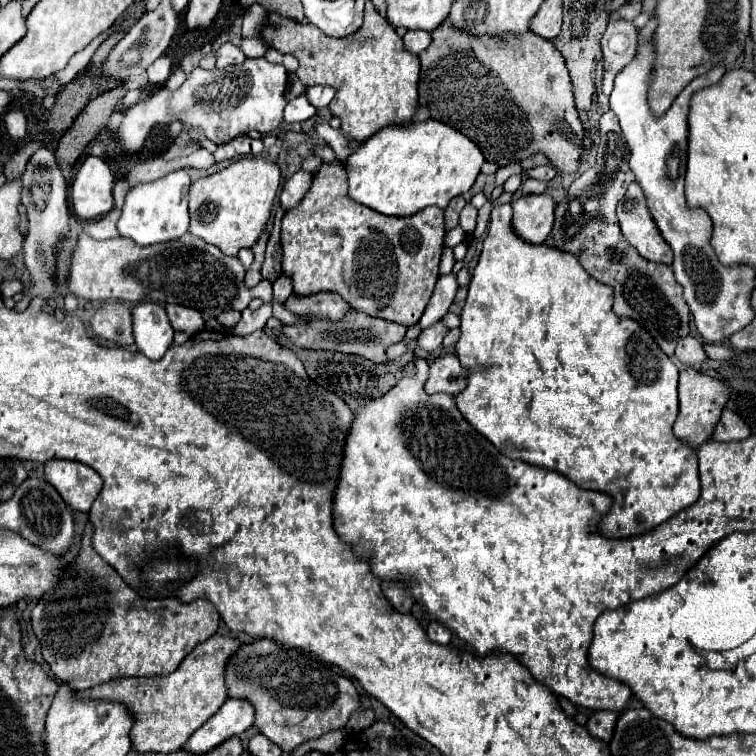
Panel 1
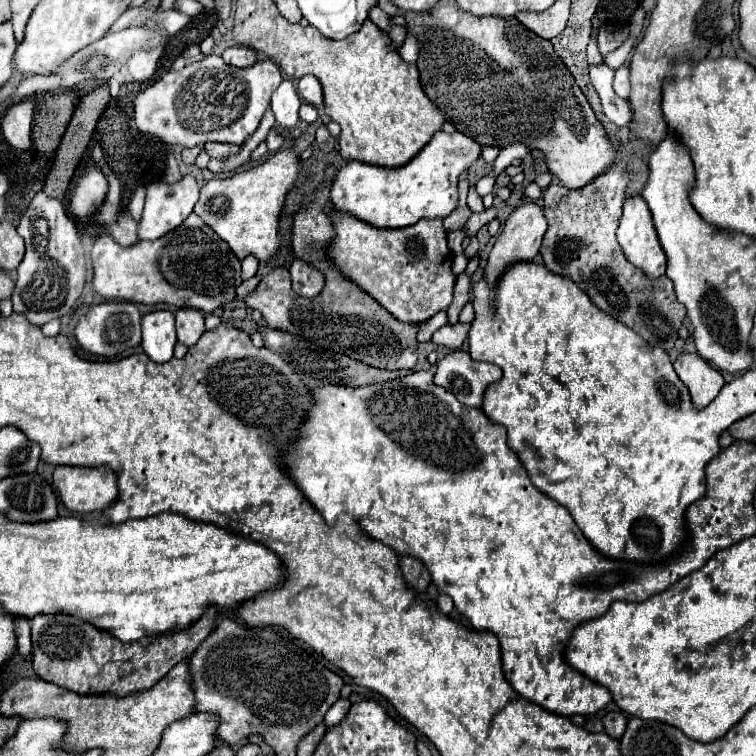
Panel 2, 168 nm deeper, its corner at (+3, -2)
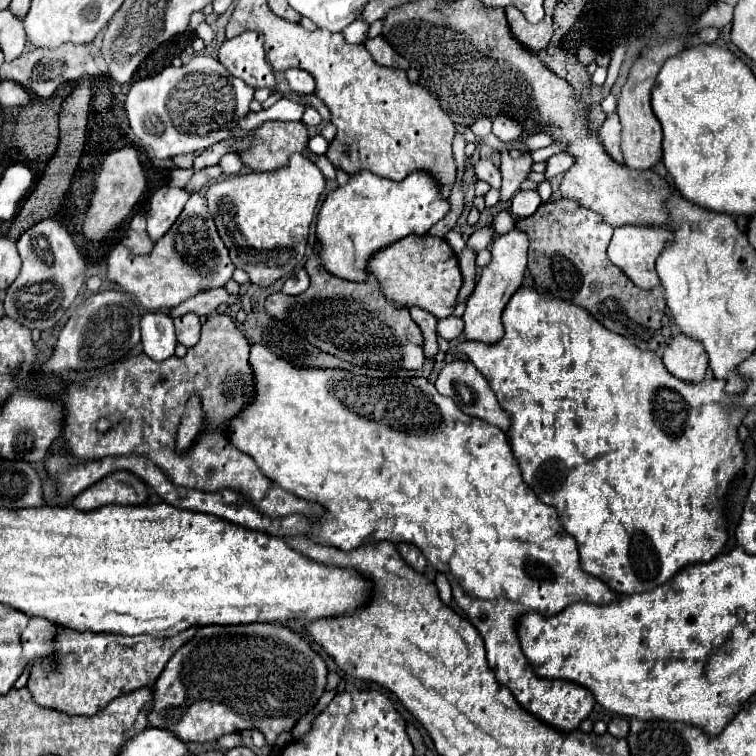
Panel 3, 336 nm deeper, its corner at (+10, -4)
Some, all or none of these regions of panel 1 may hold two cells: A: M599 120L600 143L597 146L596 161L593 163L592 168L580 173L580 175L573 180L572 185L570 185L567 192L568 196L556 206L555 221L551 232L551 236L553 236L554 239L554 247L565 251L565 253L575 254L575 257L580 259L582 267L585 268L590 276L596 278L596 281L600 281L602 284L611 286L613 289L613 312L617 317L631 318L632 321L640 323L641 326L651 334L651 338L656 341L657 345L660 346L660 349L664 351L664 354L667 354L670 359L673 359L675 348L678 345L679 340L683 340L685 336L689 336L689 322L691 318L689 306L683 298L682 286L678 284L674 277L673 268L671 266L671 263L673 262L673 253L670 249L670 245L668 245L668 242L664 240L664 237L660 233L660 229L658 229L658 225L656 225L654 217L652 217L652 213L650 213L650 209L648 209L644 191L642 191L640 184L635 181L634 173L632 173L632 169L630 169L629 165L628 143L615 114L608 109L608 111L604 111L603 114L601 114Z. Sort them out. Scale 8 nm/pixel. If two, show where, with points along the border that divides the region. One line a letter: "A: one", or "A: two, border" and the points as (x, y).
A: two, border (634, 181), (627, 186), (616, 205), (616, 216), (622, 236), (649, 261), (670, 265)

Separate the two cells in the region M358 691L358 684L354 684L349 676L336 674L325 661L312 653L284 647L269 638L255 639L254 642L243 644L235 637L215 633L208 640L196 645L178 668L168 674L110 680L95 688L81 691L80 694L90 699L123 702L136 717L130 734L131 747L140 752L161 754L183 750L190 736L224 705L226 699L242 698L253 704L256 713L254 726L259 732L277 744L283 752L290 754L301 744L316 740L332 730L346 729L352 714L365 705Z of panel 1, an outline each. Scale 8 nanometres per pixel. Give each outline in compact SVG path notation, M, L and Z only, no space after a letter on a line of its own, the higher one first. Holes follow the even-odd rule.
M215 633L196 645L176 670L151 677L124 677L81 691L86 698L123 702L136 717L131 730L132 745L140 752L170 754L183 750L196 729L203 726L228 699L225 671L228 661L243 643L235 637Z
M269 638L255 639L254 642L243 644L228 661L225 681L228 697L250 701L256 713L254 726L286 754L332 730L346 729L352 714L365 705L358 693L358 684L354 684L349 676L336 674L325 661L319 659L319 656L300 649L284 647Z

